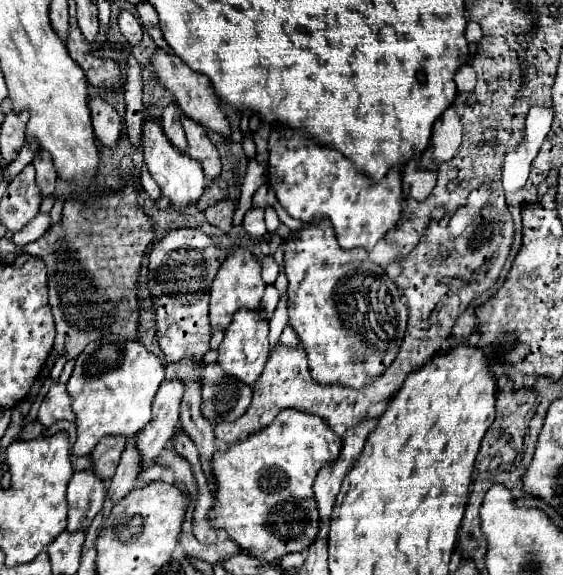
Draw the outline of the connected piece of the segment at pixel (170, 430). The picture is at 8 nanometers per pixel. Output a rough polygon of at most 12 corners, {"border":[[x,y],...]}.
{"border":[[163,379],[153,417],[137,435],[141,471],[179,425],[183,383]]}

